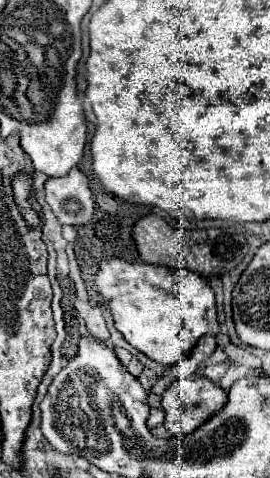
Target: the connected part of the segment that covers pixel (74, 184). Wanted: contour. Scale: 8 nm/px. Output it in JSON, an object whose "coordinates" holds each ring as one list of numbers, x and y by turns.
{"coordinates":[[72,167,62,177,54,177,46,181,46,203,52,207,54,215,62,225,84,225,94,215,92,191,88,185,88,177]]}

